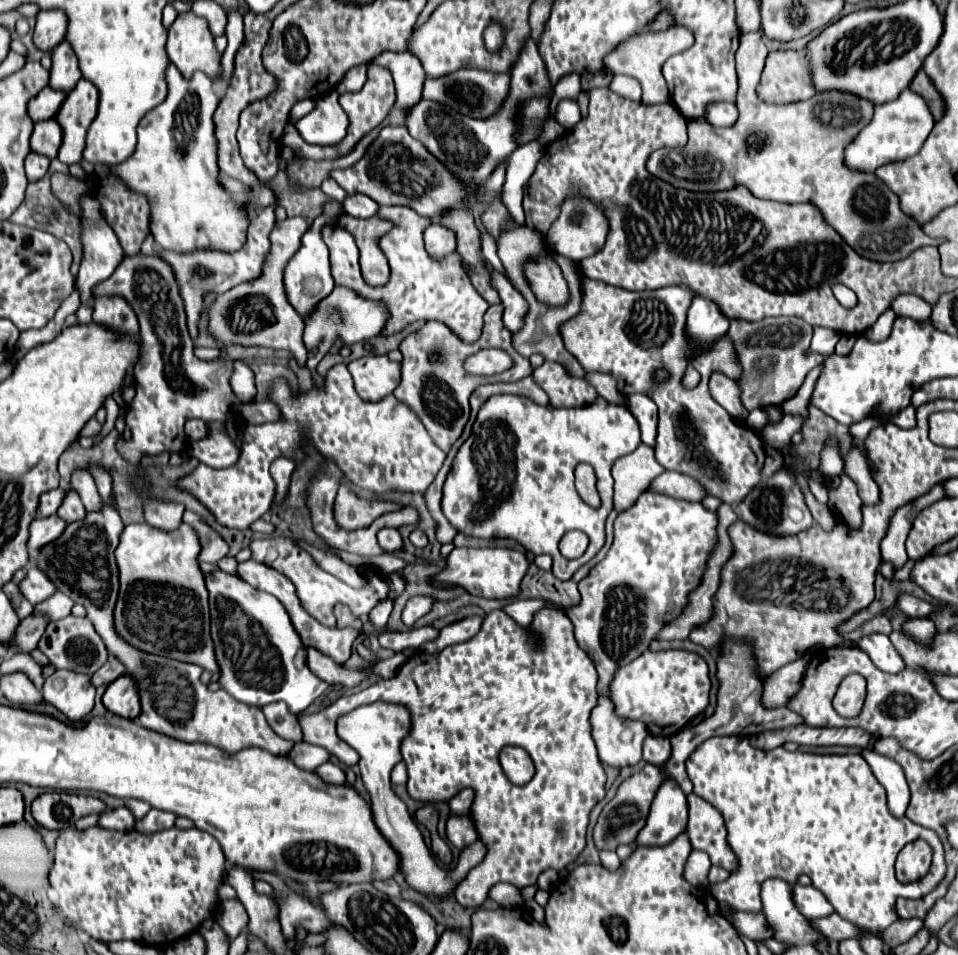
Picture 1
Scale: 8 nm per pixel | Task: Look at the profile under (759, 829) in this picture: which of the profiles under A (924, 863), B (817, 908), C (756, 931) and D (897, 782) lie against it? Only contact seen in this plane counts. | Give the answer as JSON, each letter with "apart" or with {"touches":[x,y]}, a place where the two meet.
{"A":{"touches":[904,847]},"B":{"touches":[824,895]},"C":{"touches":[748,911]},"D":{"touches":[882,786]}}

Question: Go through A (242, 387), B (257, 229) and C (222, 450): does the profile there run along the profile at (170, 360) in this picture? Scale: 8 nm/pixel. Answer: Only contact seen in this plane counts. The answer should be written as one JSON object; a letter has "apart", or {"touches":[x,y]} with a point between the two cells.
{"A":{"touches":[231,386]},"B":{"touches":[178,285]},"C":{"touches":[216,420]}}

